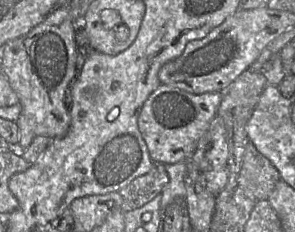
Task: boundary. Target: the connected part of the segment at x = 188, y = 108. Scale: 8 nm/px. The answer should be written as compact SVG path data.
M160 84L146 99L138 116L138 128L153 162L173 164L188 160L218 113L221 92L194 94Z

